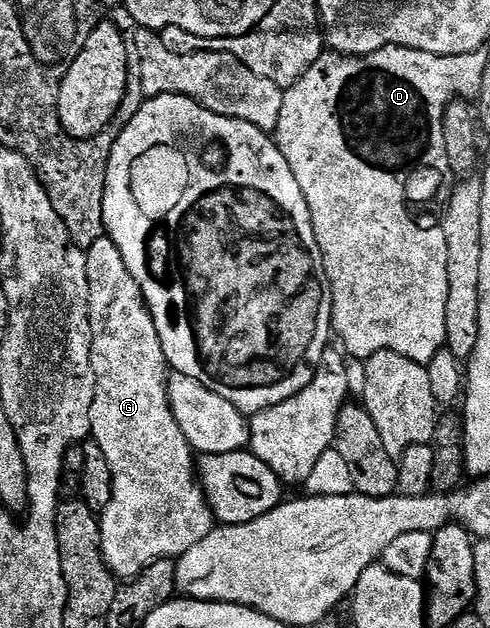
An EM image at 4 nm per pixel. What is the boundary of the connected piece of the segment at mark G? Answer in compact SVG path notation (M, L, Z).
M101 237L97 244L93 244L86 250L87 275L89 276L89 324L91 325L91 363L93 364L93 376L95 377L95 395L93 396L93 408L91 409L91 438L105 452L105 460L109 460L109 472L113 472L113 500L101 512L99 518L99 531L101 532L101 549L103 559L110 568L111 573L119 580L135 578L154 562L160 562L163 558L178 559L180 554L189 552L193 544L201 544L205 536L214 530L217 523L215 514L211 511L211 505L207 503L207 495L203 493L202 485L197 473L197 455L191 449L189 440L185 438L185 432L181 430L181 424L177 424L177 416L173 416L173 408L169 404L167 395L167 380L169 377L169 363L165 352L161 348L161 340L157 336L157 328L147 302L143 299L143 290L133 280L129 268L125 268L125 256L121 256L121 248L113 244L109 237Z

